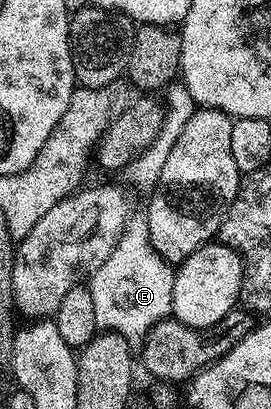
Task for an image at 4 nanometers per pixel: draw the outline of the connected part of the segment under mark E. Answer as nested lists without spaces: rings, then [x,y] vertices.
[[[133,216],[114,251],[110,251],[110,259],[90,278],[97,330],[120,333],[129,345],[139,346],[148,332],[171,314],[175,278],[175,268],[164,261],[150,243],[147,220]]]

